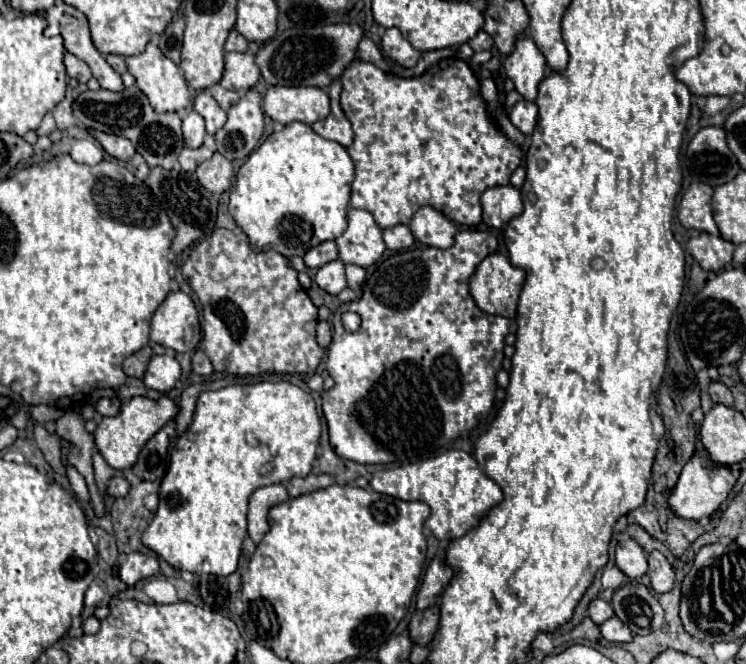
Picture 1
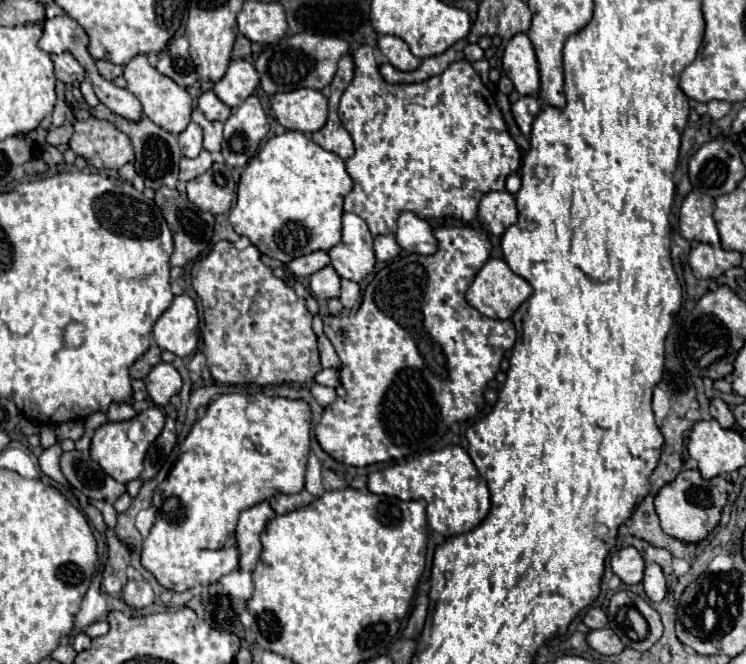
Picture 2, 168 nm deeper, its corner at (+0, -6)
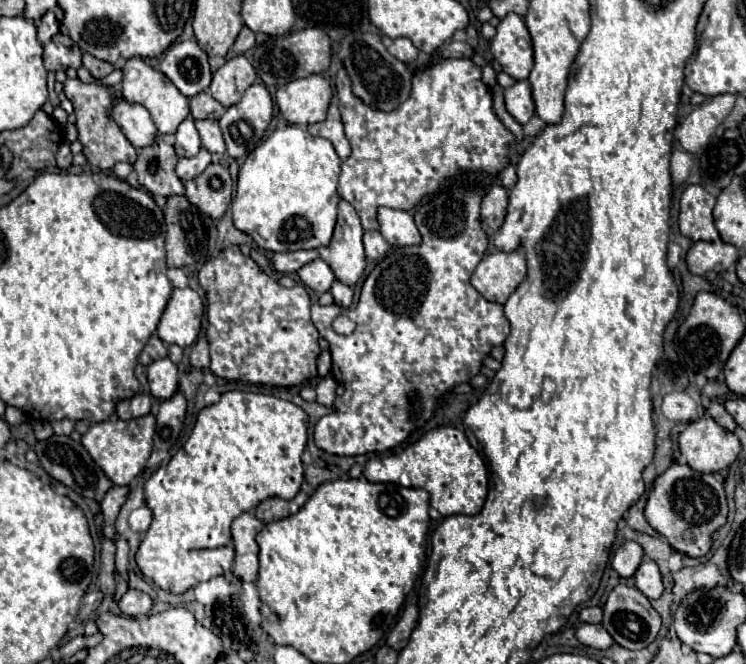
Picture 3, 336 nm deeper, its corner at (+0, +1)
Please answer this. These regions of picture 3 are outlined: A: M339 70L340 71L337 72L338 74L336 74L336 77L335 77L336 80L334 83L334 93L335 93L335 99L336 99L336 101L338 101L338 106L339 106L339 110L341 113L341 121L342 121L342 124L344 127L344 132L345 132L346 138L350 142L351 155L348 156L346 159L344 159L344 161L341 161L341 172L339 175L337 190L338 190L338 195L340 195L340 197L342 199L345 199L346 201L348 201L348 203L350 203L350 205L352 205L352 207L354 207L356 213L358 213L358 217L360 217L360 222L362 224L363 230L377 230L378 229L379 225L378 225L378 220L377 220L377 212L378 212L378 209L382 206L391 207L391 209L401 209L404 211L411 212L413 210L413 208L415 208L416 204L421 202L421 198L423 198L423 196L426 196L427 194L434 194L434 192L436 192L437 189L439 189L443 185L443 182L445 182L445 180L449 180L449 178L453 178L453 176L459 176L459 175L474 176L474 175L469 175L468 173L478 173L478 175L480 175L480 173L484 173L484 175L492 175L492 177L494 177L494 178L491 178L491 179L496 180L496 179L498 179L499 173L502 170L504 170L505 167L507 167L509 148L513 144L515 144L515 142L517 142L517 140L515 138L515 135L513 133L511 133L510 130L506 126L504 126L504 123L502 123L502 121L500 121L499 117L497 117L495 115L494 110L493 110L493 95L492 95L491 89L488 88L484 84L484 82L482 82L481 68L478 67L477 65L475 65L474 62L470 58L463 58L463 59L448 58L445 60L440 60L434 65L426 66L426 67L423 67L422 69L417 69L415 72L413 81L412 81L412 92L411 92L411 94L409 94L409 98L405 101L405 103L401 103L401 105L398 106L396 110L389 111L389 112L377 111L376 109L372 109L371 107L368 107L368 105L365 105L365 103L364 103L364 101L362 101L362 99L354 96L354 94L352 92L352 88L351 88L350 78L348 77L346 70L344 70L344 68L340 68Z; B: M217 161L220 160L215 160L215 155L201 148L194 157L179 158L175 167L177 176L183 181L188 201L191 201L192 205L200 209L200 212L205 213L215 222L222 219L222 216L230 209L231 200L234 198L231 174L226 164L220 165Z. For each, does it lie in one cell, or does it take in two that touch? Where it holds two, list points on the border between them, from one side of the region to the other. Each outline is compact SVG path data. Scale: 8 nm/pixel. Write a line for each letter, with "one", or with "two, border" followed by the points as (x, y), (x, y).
A: one
B: two, border (214, 159), (198, 176), (183, 182)

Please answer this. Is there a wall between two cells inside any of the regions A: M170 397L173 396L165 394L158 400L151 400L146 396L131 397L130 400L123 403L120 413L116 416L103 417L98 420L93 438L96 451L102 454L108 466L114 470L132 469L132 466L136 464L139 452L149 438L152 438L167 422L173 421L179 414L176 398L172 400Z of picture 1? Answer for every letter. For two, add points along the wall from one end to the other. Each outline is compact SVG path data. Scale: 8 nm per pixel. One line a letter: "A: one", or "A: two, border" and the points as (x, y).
A: one

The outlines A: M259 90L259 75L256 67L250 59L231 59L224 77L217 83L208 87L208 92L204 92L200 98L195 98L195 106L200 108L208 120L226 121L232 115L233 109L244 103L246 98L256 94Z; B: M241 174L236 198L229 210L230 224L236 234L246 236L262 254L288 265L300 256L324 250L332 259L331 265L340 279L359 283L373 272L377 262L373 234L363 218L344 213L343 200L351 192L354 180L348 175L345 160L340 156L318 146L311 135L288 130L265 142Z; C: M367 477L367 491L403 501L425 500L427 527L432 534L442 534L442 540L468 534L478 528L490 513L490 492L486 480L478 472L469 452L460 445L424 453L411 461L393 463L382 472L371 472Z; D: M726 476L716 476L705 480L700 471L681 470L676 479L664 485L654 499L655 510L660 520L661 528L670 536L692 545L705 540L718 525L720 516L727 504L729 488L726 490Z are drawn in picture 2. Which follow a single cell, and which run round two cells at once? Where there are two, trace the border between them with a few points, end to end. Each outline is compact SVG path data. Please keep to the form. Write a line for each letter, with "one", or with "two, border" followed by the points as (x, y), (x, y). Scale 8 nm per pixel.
A: two, border (211, 86), (212, 90), (232, 109)
B: two, border (345, 213), (341, 216), (341, 238), (327, 251)
C: one
D: one

